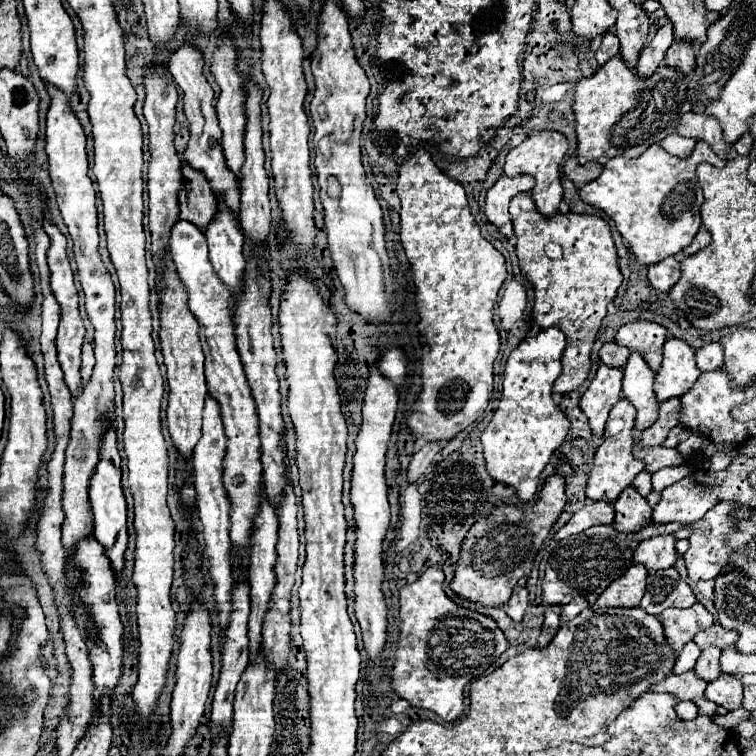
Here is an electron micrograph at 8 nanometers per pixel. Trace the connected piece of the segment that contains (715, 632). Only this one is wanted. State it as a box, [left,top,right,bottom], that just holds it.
[694,624,738,650]

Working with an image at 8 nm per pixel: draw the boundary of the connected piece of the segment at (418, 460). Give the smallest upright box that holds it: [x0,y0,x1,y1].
[408,442,440,482]

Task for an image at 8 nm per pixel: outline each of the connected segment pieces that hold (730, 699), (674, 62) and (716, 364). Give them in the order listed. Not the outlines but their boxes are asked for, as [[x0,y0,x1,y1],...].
[[706,674,742,710],[664,40,694,74],[696,342,724,372]]

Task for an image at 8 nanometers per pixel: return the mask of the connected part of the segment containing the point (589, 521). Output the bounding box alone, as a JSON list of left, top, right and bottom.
[554,500,616,540]

